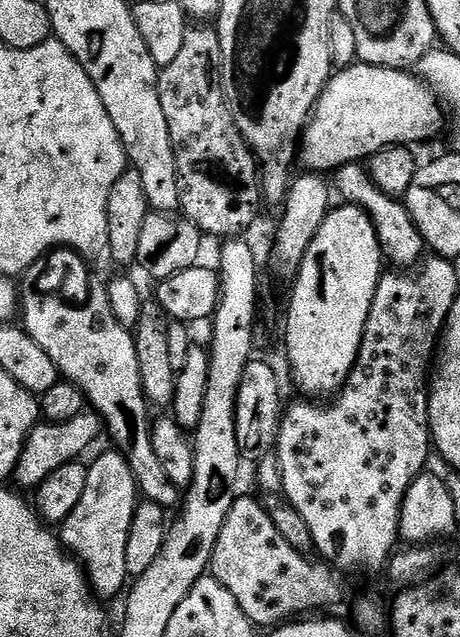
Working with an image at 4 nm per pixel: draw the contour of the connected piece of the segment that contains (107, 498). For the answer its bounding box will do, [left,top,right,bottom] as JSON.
[58,451,138,600]

